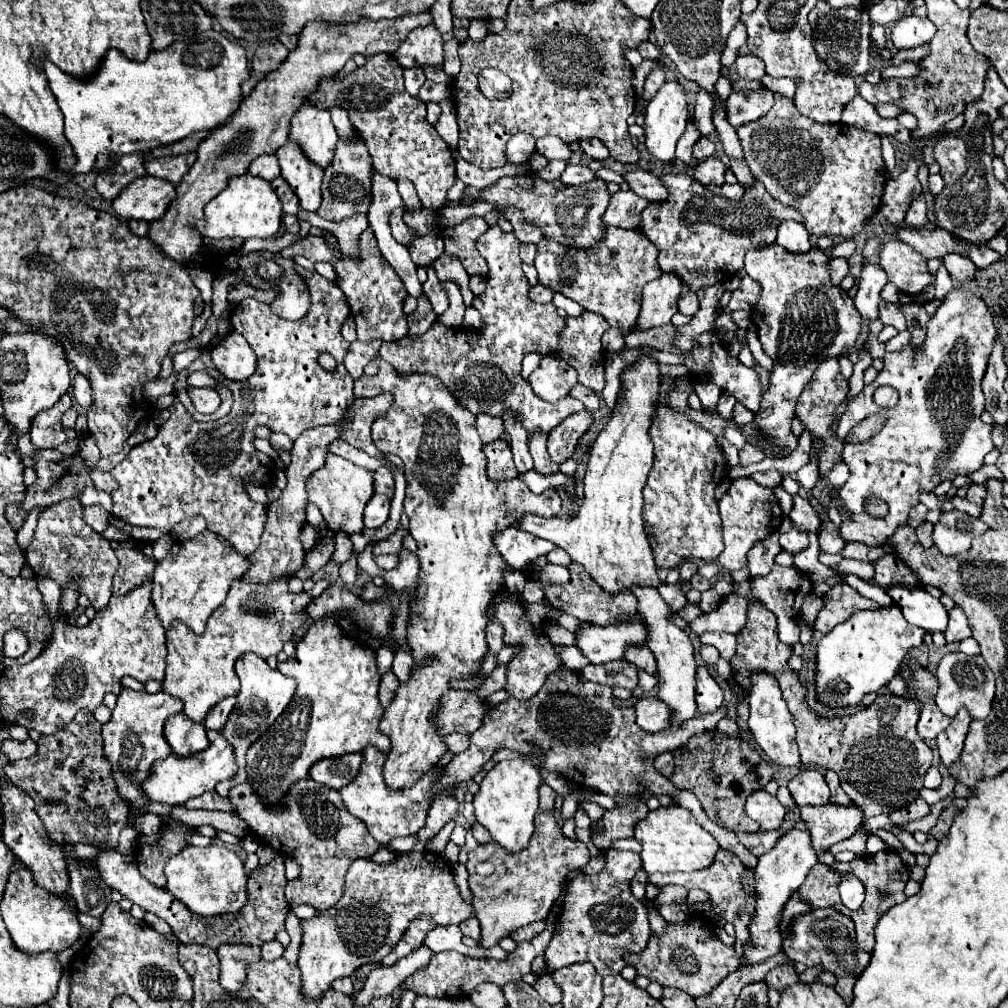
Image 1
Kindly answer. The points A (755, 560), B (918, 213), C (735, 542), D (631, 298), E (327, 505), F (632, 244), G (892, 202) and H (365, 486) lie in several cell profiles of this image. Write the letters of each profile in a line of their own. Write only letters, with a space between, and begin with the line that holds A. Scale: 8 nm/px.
A
B
C
D F
E H
G

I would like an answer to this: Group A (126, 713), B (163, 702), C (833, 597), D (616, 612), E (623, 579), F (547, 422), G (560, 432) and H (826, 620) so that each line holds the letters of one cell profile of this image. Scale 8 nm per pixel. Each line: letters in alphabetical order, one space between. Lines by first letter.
A B
C H
D
E
F
G

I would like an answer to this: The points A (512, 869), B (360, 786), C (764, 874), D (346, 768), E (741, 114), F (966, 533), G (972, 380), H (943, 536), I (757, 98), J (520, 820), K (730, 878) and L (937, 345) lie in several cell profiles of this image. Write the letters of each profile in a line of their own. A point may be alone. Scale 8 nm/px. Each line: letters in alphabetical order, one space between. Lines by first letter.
A
B
C
D
E I
F H
G L
J
K

